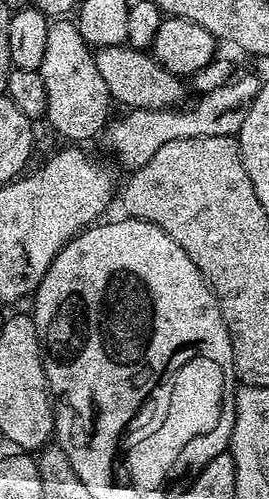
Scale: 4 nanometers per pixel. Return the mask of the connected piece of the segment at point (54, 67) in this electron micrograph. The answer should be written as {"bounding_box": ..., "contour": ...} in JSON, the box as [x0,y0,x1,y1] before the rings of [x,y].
{"bounding_box":[41,17,112,141],"contour":[[[66,17],[51,22],[48,29],[48,41],[45,42],[41,73],[44,77],[44,90],[48,93],[48,109],[44,119],[45,122],[48,121],[54,126],[56,134],[66,138],[63,140],[82,141],[78,139],[90,139],[102,126],[102,130],[107,126],[108,120],[111,118],[110,107],[112,108],[108,85],[104,85],[104,77],[100,77],[100,69],[96,69],[94,51],[90,44],[84,41],[84,37],[80,37],[77,22]]]}

